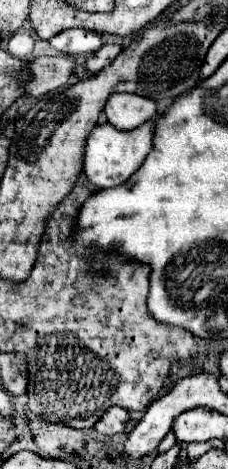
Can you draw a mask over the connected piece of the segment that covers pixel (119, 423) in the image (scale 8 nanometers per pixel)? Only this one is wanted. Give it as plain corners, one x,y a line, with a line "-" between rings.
111,407
107,409
107,413
103,413
103,417
97,421
95,429
101,433
101,435
117,435
117,433
123,433
125,429
125,423
129,419
129,413
125,409
119,409
119,407

